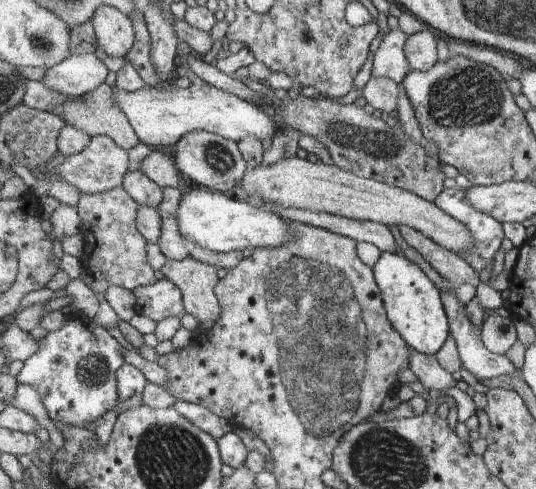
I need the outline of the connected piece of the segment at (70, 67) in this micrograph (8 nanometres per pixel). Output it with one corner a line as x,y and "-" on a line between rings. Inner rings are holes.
73,54
47,69
41,81
63,96
82,98
105,83
109,71
94,54

